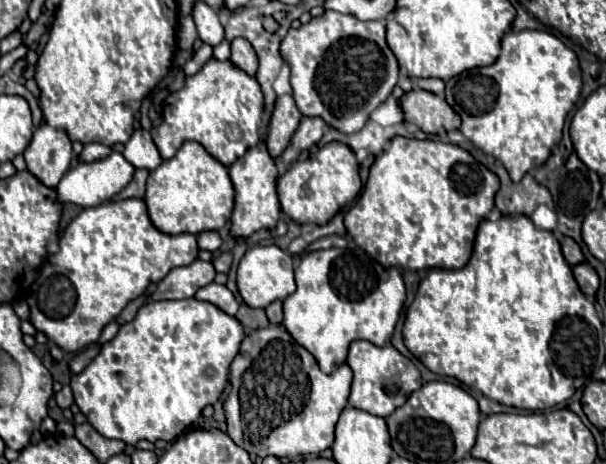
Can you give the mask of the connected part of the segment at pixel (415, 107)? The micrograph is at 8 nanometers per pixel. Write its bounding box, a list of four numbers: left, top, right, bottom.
[401,91,461,135]

